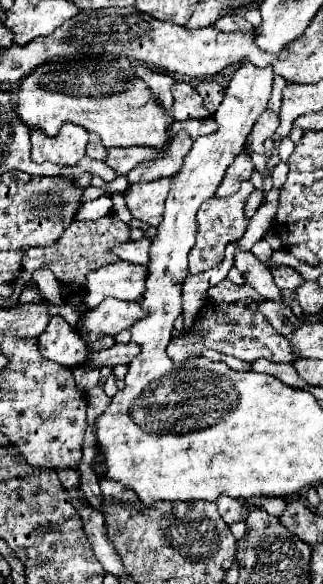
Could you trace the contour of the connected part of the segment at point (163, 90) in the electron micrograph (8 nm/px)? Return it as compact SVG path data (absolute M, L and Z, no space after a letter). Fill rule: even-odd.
M138 65L135 68L136 76L142 76L142 80L148 84L148 88L152 88L154 94L158 94L156 98L162 100L162 108L170 110L172 108L172 84L174 84L174 78L168 76L168 74L160 74L160 72L152 72L150 68L146 66Z

